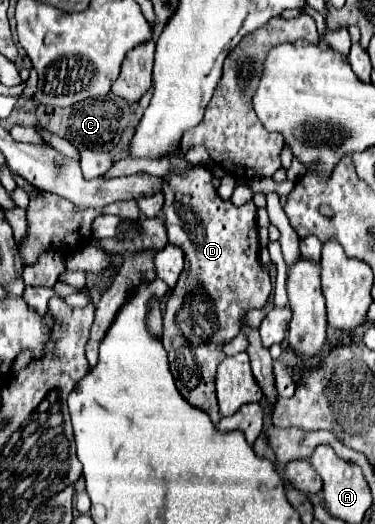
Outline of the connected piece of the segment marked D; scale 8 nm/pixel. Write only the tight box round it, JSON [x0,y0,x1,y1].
[163,166,271,424]

